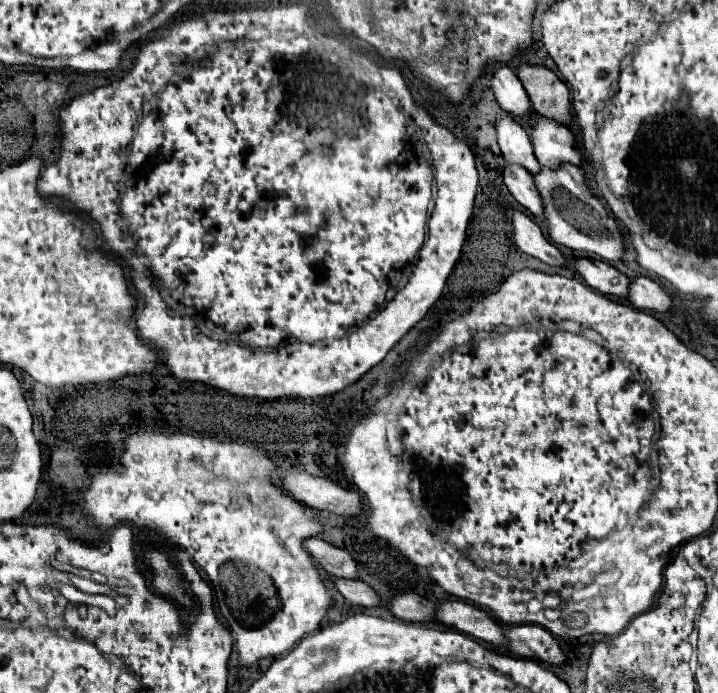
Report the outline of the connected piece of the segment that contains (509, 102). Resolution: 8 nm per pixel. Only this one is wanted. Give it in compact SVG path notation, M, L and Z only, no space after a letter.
M505 64L499 66L491 78L491 88L495 92L495 98L499 106L517 118L531 118L531 102L529 96L521 84L521 80L507 68Z

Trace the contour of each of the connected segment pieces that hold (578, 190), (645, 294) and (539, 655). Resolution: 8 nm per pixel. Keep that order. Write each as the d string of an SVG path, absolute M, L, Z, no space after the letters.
M563 164L557 170L543 168L535 176L535 186L541 192L545 214L547 214L547 232L555 244L567 246L575 252L589 252L601 256L605 262L619 262L625 254L625 242L619 228L619 222L607 214L599 198L585 180L585 172L577 166Z
M631 278L631 290L629 290L629 302L639 310L655 310L655 312L667 312L673 306L671 296L667 296L657 282L651 278Z
M531 624L513 626L507 630L507 638L511 644L509 650L515 656L531 658L537 662L547 662L553 666L565 664L565 654L561 652L557 640L553 638L551 632L547 632L541 626L531 626Z

